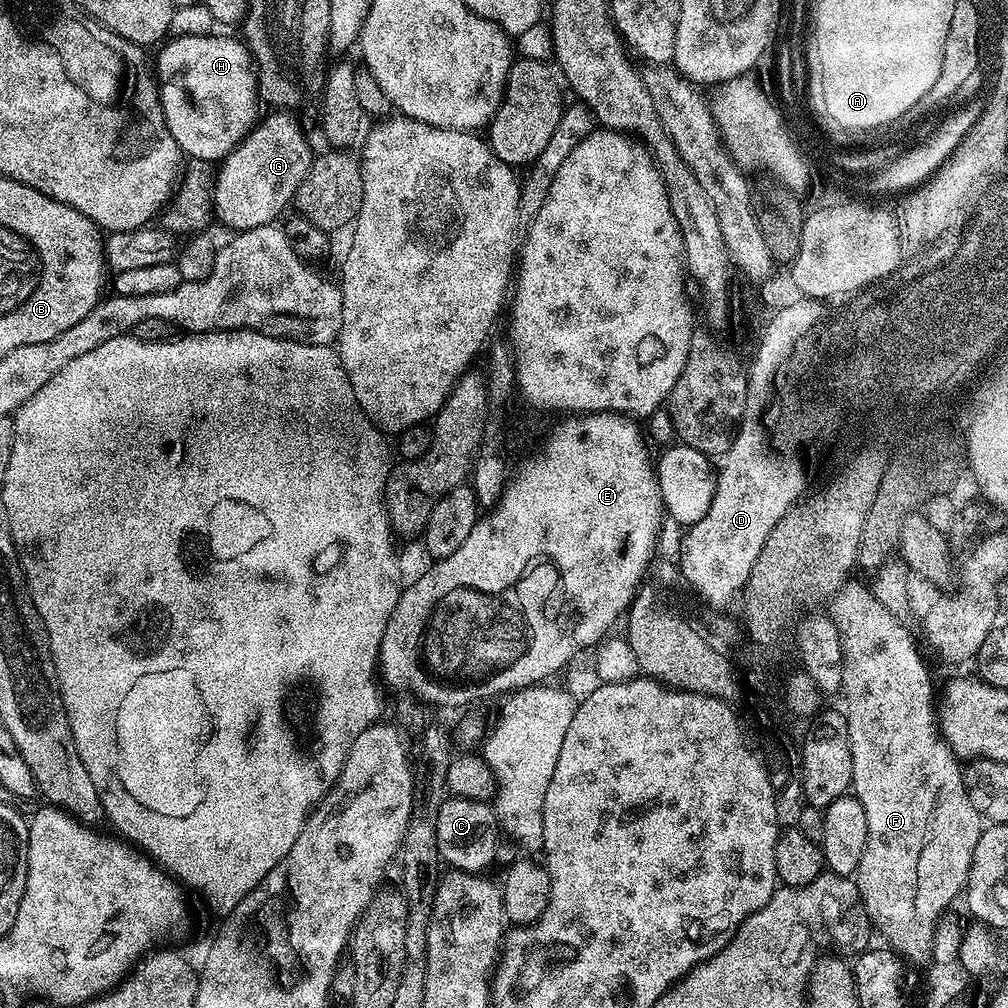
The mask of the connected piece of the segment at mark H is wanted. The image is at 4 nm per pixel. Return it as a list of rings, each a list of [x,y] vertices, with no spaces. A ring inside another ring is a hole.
[[[216,35],[178,36],[169,39],[159,49],[161,52],[157,54],[156,60],[154,56],[154,72],[162,78],[158,87],[164,121],[170,134],[174,134],[174,142],[178,142],[180,151],[185,157],[194,160],[220,162],[256,127],[262,101],[258,95],[258,72],[247,44],[237,37],[235,40],[232,36]]]

